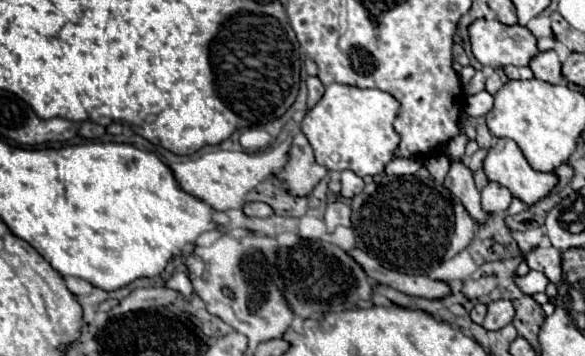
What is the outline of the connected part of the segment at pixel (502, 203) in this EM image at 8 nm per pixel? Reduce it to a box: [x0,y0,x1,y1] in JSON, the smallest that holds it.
[481,181,511,213]

